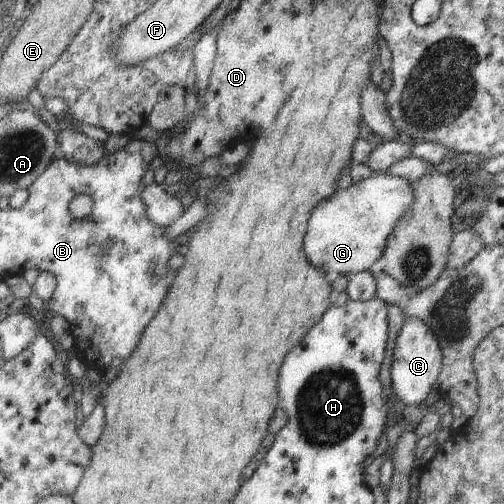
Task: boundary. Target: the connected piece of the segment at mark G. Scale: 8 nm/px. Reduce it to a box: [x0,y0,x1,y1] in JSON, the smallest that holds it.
[305,173,415,275]

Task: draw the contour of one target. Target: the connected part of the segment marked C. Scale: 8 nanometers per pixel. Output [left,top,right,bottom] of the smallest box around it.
[392,317,443,404]

